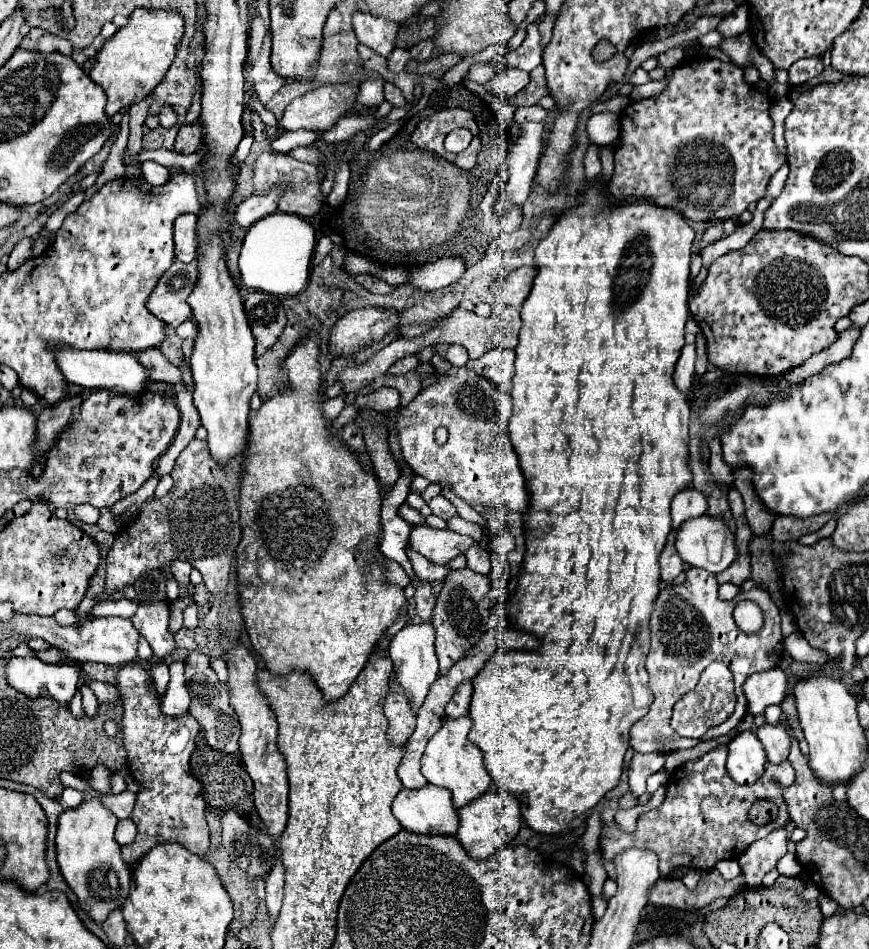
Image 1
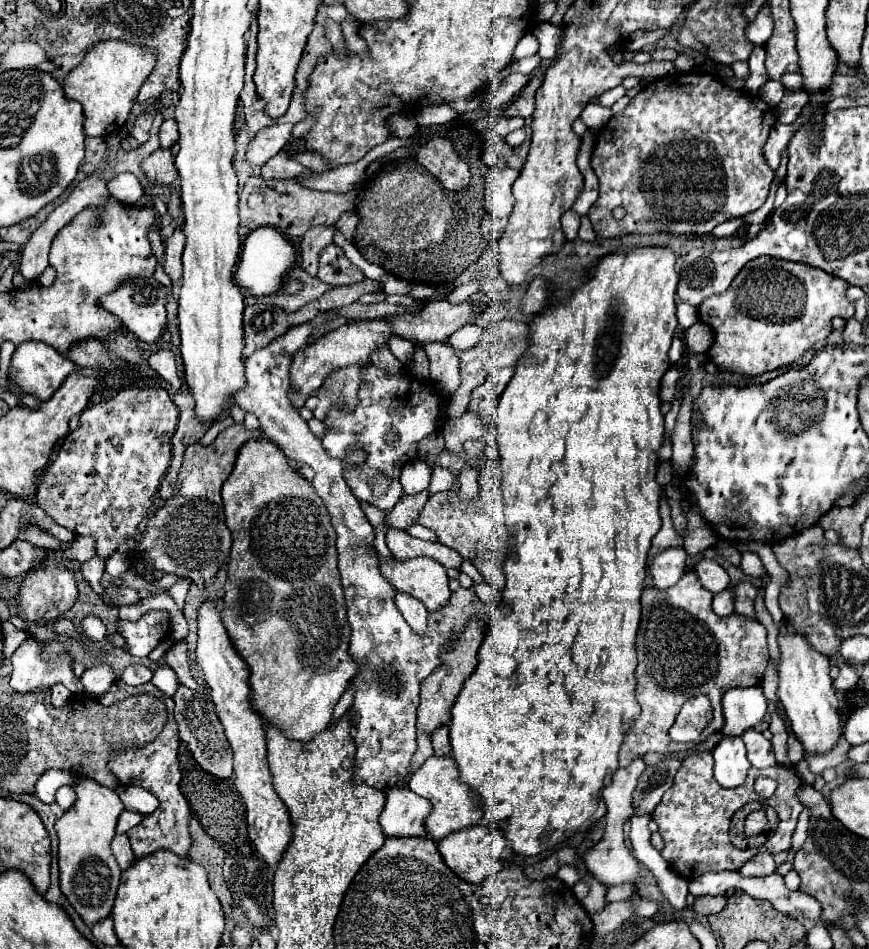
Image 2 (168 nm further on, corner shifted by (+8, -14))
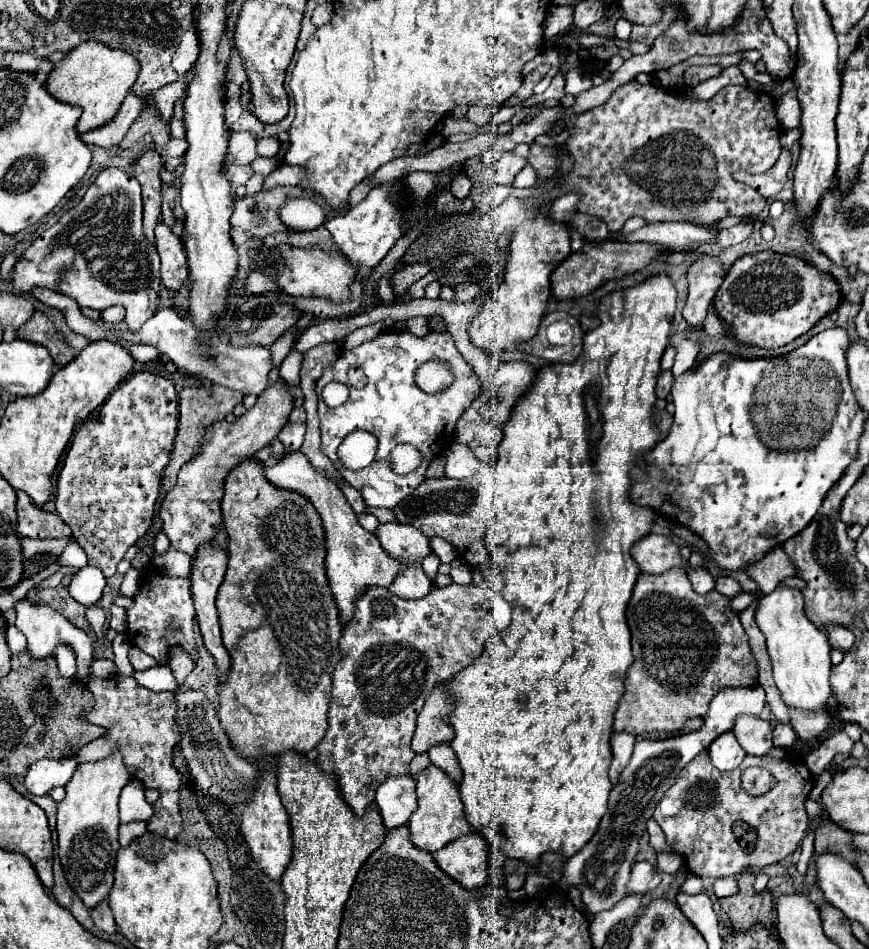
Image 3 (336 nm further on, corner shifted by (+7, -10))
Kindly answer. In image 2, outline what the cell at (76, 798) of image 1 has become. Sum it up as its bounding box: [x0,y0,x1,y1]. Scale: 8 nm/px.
[56,785,76,811]

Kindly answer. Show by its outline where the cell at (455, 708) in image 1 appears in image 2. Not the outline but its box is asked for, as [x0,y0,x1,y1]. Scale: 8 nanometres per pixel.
[432,727,450,757]

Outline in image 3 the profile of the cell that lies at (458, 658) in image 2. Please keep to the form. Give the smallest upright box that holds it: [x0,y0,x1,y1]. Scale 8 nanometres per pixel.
[411,681,455,753]

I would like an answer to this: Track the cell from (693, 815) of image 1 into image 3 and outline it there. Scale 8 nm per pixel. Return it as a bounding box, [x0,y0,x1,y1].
[653,749,813,879]

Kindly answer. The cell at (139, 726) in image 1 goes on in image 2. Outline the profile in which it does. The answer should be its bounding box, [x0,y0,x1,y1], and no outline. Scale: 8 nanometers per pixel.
[98,681,192,857]

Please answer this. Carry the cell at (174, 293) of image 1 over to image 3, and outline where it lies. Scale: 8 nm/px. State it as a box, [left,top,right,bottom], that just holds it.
[13,167,161,333]

